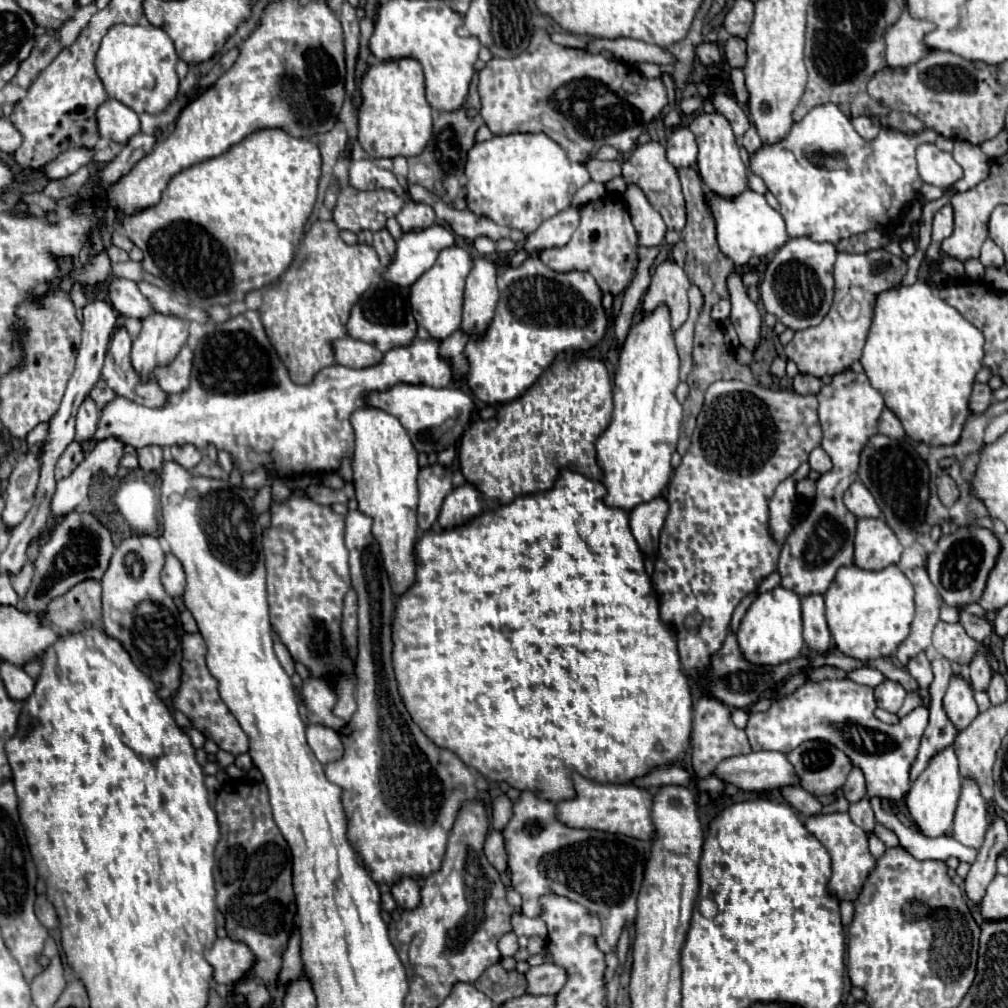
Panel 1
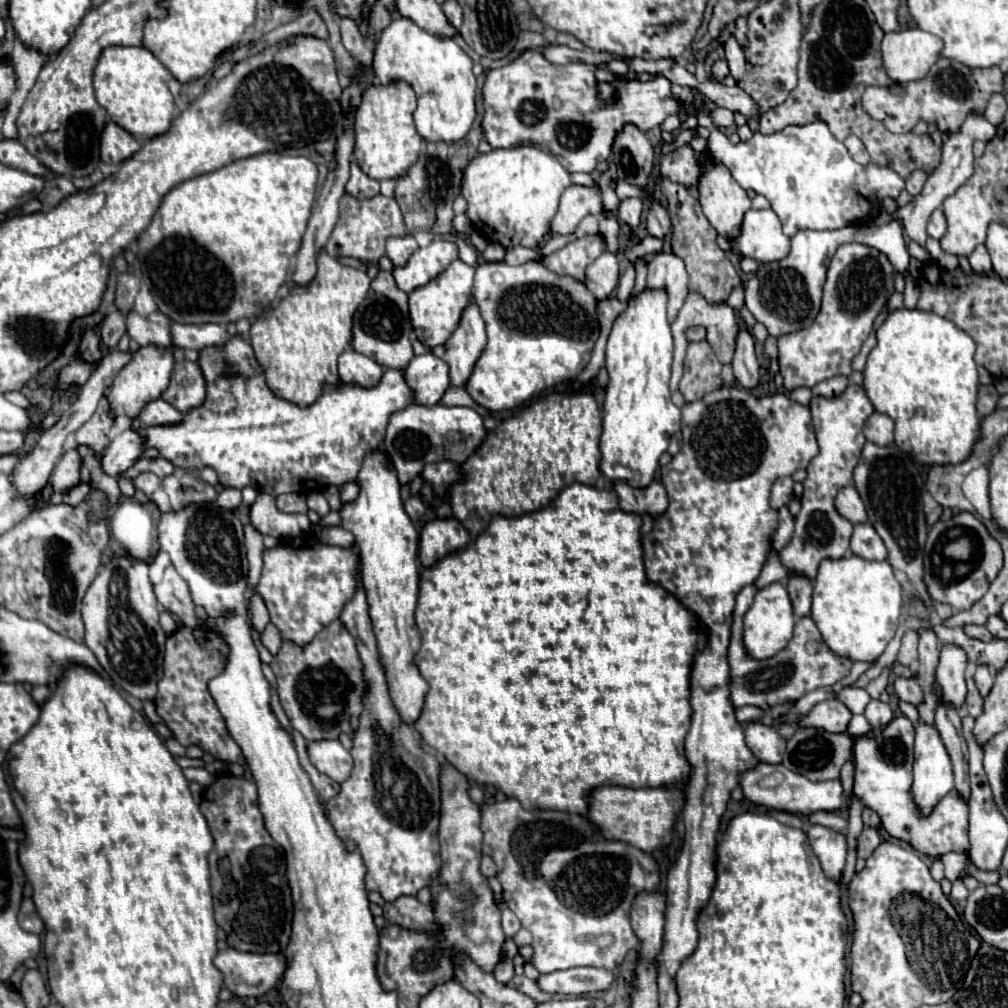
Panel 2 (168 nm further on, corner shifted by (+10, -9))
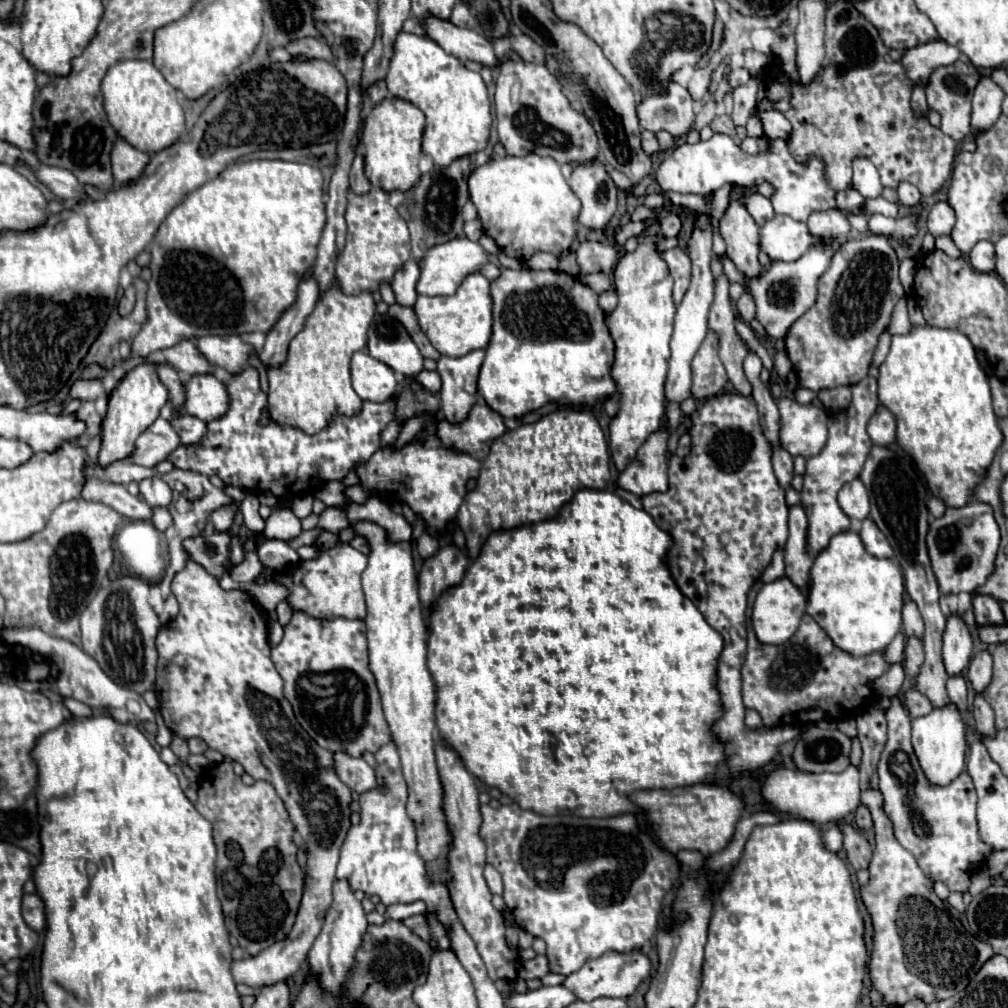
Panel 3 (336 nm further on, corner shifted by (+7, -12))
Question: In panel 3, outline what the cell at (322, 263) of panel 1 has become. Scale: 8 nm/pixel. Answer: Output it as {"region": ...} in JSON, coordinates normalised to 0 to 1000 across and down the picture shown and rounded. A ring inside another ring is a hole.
{"region":[[[331,280],[329,286],[321,290],[321,294],[317,294],[310,313],[306,313],[302,325],[290,335],[284,359],[266,365],[266,409],[270,417],[274,417],[276,421],[294,423],[304,431],[313,431],[327,419],[331,411],[349,413],[357,407],[359,397],[355,395],[355,391],[347,381],[347,355],[351,349],[363,345],[363,329],[371,310],[373,310],[373,302],[367,290],[345,294],[337,290],[337,282]]]}

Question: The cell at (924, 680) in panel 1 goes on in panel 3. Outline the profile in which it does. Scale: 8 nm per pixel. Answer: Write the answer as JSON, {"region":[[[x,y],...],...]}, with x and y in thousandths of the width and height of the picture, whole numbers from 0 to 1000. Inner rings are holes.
{"region":[[[901,685],[901,687],[897,687],[897,702],[901,704],[901,708],[903,708],[905,712],[909,712],[909,710],[919,710],[921,706],[925,706],[923,694],[921,694],[917,688],[913,688],[911,685]]]}

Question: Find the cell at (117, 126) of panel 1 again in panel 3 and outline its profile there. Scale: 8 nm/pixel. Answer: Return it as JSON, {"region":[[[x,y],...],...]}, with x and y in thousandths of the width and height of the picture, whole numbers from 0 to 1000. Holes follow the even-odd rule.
{"region":[[[117,137],[111,147],[109,159],[111,159],[111,173],[113,173],[115,183],[125,183],[139,175],[139,171],[147,163],[149,155],[145,151],[139,151],[133,145],[129,145],[123,137]]]}

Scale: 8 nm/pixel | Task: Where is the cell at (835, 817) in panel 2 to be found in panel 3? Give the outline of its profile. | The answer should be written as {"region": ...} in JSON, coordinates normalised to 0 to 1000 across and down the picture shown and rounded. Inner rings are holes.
{"region":[[[833,815],[831,819],[833,819],[833,825],[837,827],[837,841],[839,841],[839,851],[843,859],[847,863],[861,861],[861,855],[865,851],[865,839],[861,831],[855,825],[851,825],[849,821],[845,821],[843,817]]]}

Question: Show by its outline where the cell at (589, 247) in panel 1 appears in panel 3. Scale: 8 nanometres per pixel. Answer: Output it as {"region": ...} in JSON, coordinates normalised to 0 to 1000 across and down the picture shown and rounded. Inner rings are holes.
{"region":[[[563,248],[562,252],[558,252],[554,268],[563,270],[565,274],[573,274],[573,272],[575,272],[575,264],[573,264],[573,260],[571,260],[571,252],[569,252],[567,248]]]}

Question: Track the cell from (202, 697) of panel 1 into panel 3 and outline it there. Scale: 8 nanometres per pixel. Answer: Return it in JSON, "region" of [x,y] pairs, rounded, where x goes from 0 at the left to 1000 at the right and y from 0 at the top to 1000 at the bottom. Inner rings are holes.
{"region":[[[187,556],[185,563],[177,567],[171,575],[171,589],[179,599],[179,607],[173,615],[159,623],[159,631],[155,633],[157,649],[157,673],[155,673],[155,690],[159,696],[159,708],[163,718],[171,728],[181,734],[198,732],[208,742],[220,746],[220,750],[234,754],[242,760],[244,768],[252,774],[268,776],[278,792],[284,798],[284,804],[300,829],[300,841],[304,845],[304,875],[302,889],[296,903],[296,911],[292,915],[286,931],[270,937],[256,948],[246,948],[240,952],[232,952],[228,962],[236,976],[244,976],[248,980],[262,980],[266,976],[276,976],[294,966],[310,940],[313,929],[317,927],[321,907],[329,895],[329,877],[335,855],[337,837],[343,831],[347,821],[347,782],[337,776],[337,772],[329,764],[329,746],[317,742],[294,716],[290,708],[288,696],[280,688],[280,673],[274,667],[268,655],[268,639],[266,639],[266,615],[264,607],[250,595],[248,589],[232,585],[222,587],[212,571],[208,571],[200,562]]]}

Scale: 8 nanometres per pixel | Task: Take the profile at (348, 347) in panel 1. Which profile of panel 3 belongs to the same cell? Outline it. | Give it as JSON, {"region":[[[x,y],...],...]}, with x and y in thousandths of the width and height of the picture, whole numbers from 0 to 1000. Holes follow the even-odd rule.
{"region":[[[353,349],[349,353],[347,367],[349,367],[349,385],[359,397],[381,399],[393,387],[395,379],[391,369],[377,357],[371,357],[365,349]]]}

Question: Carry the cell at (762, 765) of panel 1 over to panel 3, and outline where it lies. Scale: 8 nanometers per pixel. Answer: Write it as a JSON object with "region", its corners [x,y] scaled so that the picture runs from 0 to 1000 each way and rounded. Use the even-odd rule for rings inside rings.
{"region":[[[841,760],[833,768],[800,768],[794,764],[782,764],[772,762],[768,764],[756,778],[756,792],[764,796],[770,804],[792,810],[796,813],[808,815],[808,817],[821,817],[821,815],[833,815],[843,806],[847,806],[853,798],[853,780],[851,780],[853,768],[851,762]]]}

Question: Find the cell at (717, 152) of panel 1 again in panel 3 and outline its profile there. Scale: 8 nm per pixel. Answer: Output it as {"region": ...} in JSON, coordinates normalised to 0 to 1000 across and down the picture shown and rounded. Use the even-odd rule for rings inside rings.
{"region":[[[728,187],[726,202],[722,202],[722,210],[718,210],[714,216],[714,232],[720,240],[720,254],[740,276],[748,276],[756,270],[752,260],[752,222],[746,218],[746,214],[742,214],[742,208],[738,206],[738,194],[744,192],[746,190]]]}

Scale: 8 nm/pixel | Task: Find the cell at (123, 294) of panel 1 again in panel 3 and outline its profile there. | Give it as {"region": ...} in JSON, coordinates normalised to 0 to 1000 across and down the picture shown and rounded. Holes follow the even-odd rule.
{"region":[[[188,335],[179,337],[177,341],[173,341],[171,345],[163,345],[161,353],[165,355],[165,359],[173,365],[177,365],[179,369],[183,369],[185,373],[192,373],[192,371],[206,371],[210,367],[208,359],[198,353],[198,349],[194,347],[194,341]]]}

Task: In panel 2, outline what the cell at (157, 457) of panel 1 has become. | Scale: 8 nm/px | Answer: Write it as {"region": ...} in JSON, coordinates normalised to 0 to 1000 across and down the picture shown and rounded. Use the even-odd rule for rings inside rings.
{"region":[[[140,469],[138,473],[132,475],[132,479],[134,479],[134,483],[140,485],[144,491],[150,491],[154,485],[160,483],[160,475],[158,475],[156,471],[152,471],[152,469]]]}

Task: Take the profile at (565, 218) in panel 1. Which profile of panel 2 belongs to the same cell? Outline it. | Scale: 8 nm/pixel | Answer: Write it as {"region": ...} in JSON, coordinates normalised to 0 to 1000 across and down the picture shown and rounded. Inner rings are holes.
{"region":[[[564,184],[557,195],[553,213],[547,219],[547,231],[568,231],[570,225],[582,213],[594,213],[598,209],[596,186],[588,184]]]}

